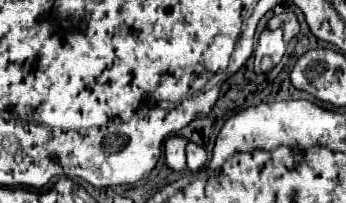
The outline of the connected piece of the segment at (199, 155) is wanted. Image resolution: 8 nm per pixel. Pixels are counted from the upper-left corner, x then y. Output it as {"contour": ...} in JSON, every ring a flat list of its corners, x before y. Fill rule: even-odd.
{"contour":[[188,143,188,147,186,147,186,161,188,161,188,169,190,171,196,171,196,169,200,169,200,167,204,167,204,163,206,163,206,151,200,147,200,145,196,145,196,143]]}

